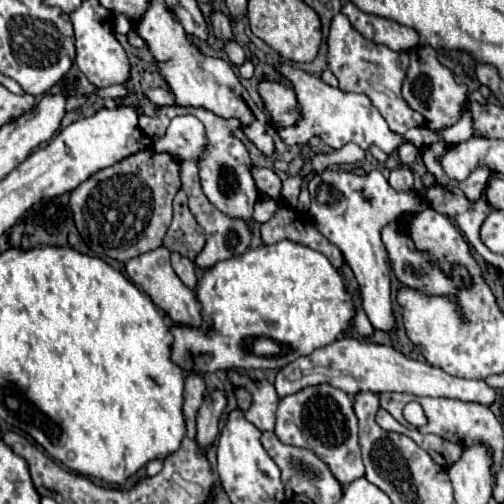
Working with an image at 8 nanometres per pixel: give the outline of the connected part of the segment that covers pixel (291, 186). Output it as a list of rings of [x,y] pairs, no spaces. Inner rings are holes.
[[[301,175],[291,177],[291,181],[285,181],[283,183],[283,201],[291,201],[291,207],[297,205],[297,195],[299,195],[301,183],[303,183]]]

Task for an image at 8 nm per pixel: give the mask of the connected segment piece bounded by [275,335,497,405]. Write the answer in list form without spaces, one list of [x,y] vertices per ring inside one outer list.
[[[343,335],[337,341],[321,349],[315,349],[307,357],[299,357],[297,361],[285,365],[275,377],[275,389],[279,397],[291,395],[307,385],[319,385],[319,383],[329,383],[349,395],[355,395],[359,391],[373,391],[373,393],[401,391],[401,393],[413,393],[413,395],[427,395],[427,397],[451,397],[451,399],[461,399],[461,401],[475,401],[481,405],[489,405],[497,399],[495,391],[485,381],[453,377],[439,367],[433,367],[429,363],[403,355],[391,345],[369,343],[365,339],[357,339],[351,335]]]

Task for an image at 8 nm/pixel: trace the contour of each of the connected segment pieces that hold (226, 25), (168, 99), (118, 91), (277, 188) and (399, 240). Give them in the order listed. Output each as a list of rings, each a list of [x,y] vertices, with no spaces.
[[[219,9],[211,13],[211,29],[219,39],[231,39],[233,31],[231,31],[231,21],[225,13],[221,13]]]
[[[149,89],[147,91],[147,97],[151,103],[155,105],[169,105],[169,107],[175,107],[175,101],[173,101],[173,95],[167,91],[167,89]]]
[[[113,85],[113,87],[105,87],[99,91],[101,97],[109,97],[109,99],[117,99],[117,97],[127,97],[129,91],[123,85]]]
[[[253,165],[251,173],[253,173],[255,185],[257,185],[257,189],[261,189],[261,193],[269,195],[275,201],[281,199],[281,179],[279,179],[279,175],[275,171]]]
[[[395,223],[385,225],[381,231],[383,243],[387,247],[393,273],[397,275],[399,283],[417,287],[427,295],[453,295],[455,283],[437,267],[431,263],[427,253],[421,253],[415,249],[413,241],[397,229]]]

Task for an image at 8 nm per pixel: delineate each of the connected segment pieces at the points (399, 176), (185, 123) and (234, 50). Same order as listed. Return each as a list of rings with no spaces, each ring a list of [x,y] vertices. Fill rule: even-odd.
[[[401,167],[391,171],[389,177],[389,185],[394,189],[399,189],[399,192],[408,192],[414,190],[414,175],[409,171],[409,167]]]
[[[187,115],[187,117],[175,117],[165,137],[153,143],[153,149],[157,153],[173,153],[173,157],[177,159],[197,161],[205,145],[207,139],[201,121],[193,115]]]
[[[230,41],[225,47],[224,51],[228,55],[230,61],[236,65],[241,65],[246,60],[246,54],[243,48],[235,41]]]

